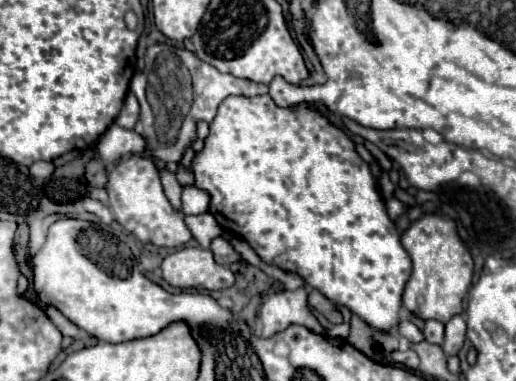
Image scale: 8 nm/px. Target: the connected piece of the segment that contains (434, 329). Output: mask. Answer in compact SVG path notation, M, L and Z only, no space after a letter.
M426 320L426 326L422 332L424 332L426 340L432 344L442 344L442 340L444 340L444 324L438 320Z

